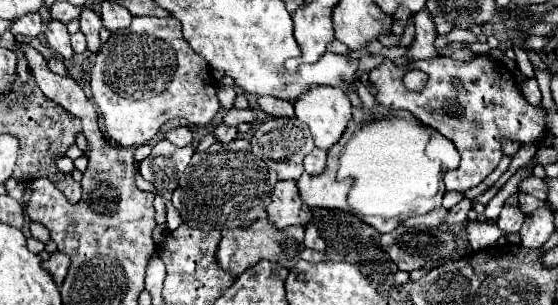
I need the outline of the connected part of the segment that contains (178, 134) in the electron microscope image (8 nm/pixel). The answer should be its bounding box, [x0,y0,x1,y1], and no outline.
[166,128,194,146]

